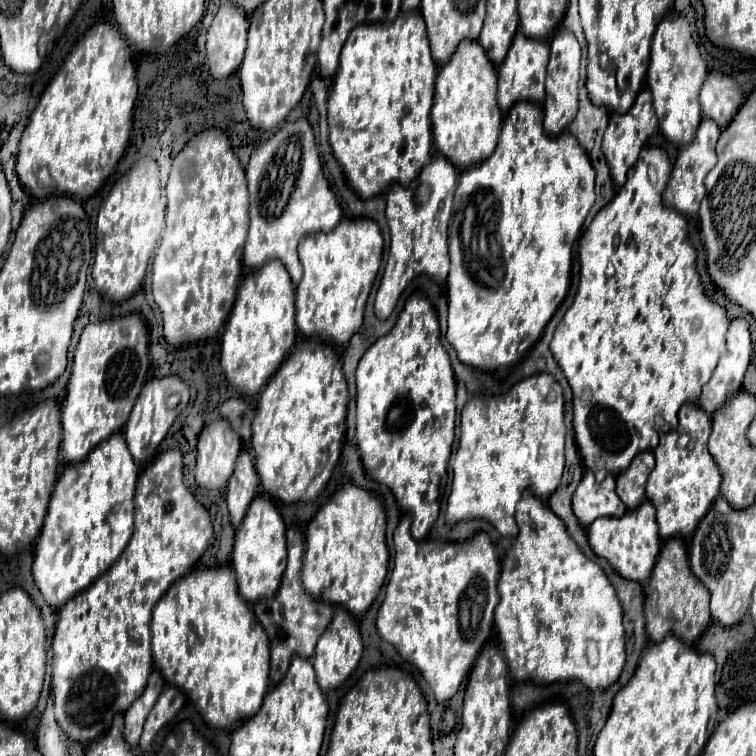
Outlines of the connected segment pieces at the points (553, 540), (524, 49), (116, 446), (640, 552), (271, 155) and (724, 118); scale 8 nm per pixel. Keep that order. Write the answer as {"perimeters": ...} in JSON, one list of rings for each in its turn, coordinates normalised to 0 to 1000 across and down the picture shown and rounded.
{"perimeters":[[[[704,651],[690,656],[683,690],[688,706],[664,743],[661,796],[653,807],[675,892],[685,902],[767,902],[780,915],[802,915],[828,876],[823,802],[810,772],[751,709],[746,690]]],[[[690,42],[683,45],[669,79],[661,85],[661,103],[659,103],[659,140],[664,148],[672,148],[677,138],[688,132],[704,132],[706,138],[720,135],[720,103],[722,103],[722,87],[725,87],[728,63],[720,53],[704,53],[696,50]]],[[[156,571],[156,574],[148,574],[143,582],[138,582],[138,587],[130,587],[130,593],[116,603],[116,608],[108,608],[106,614],[93,614],[82,630],[77,632],[74,638],[74,646],[69,651],[69,659],[66,659],[66,669],[63,669],[63,680],[61,680],[61,688],[58,688],[58,701],[53,704],[50,714],[48,714],[48,735],[45,735],[45,746],[42,746],[42,762],[45,762],[45,770],[50,775],[50,780],[56,783],[58,794],[71,804],[71,807],[79,807],[93,791],[98,791],[103,783],[108,783],[111,778],[116,778],[116,772],[122,767],[127,767],[132,759],[138,759],[138,754],[143,754],[159,735],[159,730],[167,725],[175,704],[177,704],[177,648],[180,648],[180,635],[183,635],[183,614],[175,608],[175,601],[169,598],[169,590],[164,587],[164,577]]],[[[860,664],[847,667],[847,672],[828,677],[823,685],[788,685],[778,698],[778,717],[788,735],[799,738],[820,762],[828,767],[854,770],[873,733],[873,706],[868,698],[868,675]]],[[[399,156],[392,161],[381,161],[357,185],[344,190],[331,206],[325,235],[328,235],[328,257],[331,257],[331,278],[328,278],[331,280],[331,307],[328,307],[328,317],[323,325],[323,349],[339,357],[339,354],[347,354],[354,344],[373,344],[386,373],[394,378],[399,370],[399,347],[394,341],[397,315],[415,310],[415,307],[437,307],[452,291],[452,278],[429,233],[421,198],[418,198],[418,188],[415,188],[415,175],[407,159]]],[[[950,95],[937,98],[926,122],[929,151],[934,156],[942,156],[947,159],[947,164],[952,164],[952,169],[960,169],[981,140],[981,135],[984,124],[971,103]]]]}

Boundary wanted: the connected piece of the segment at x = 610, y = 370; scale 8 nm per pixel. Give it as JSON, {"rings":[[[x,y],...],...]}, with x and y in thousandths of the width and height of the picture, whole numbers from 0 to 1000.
{"rings":[[[852,196],[831,228],[831,241],[783,291],[765,323],[767,378],[759,402],[735,431],[728,452],[728,463],[757,513],[762,590],[788,635],[799,635],[802,627],[817,630],[839,603],[865,595],[876,571],[894,566],[899,537],[926,526],[929,511],[942,500],[960,460],[966,421],[929,384],[905,286],[878,272],[876,265],[886,228],[876,196]]]}

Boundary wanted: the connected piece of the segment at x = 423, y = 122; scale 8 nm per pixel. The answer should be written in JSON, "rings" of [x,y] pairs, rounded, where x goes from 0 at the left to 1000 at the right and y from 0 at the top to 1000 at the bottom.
{"rings":[[[532,16],[513,34],[479,32],[463,42],[434,127],[434,188],[458,238],[479,265],[511,257],[519,243],[542,246],[556,222],[569,214],[569,143],[577,95],[579,87],[571,79],[561,26],[553,16]]]}

